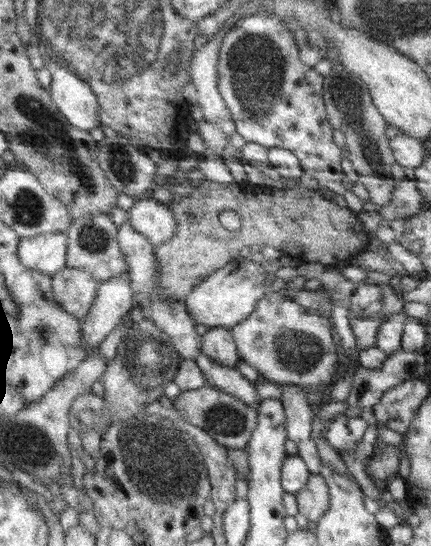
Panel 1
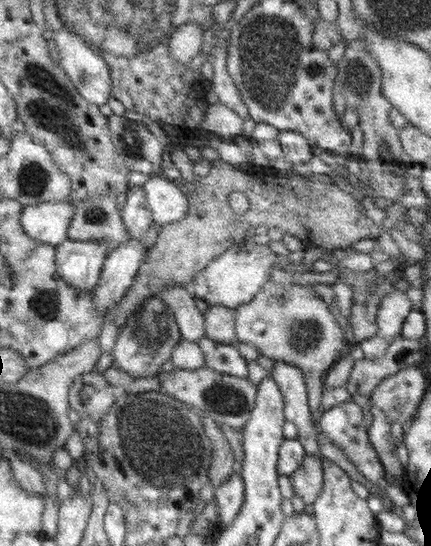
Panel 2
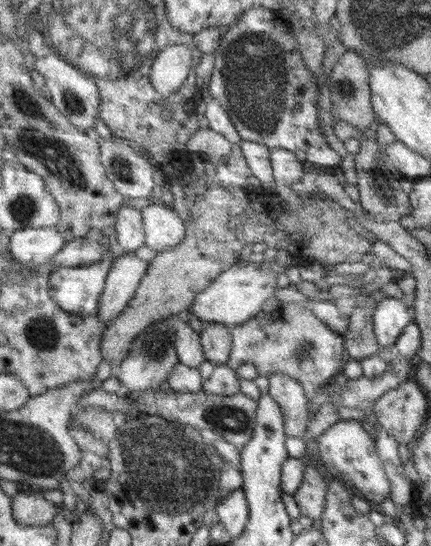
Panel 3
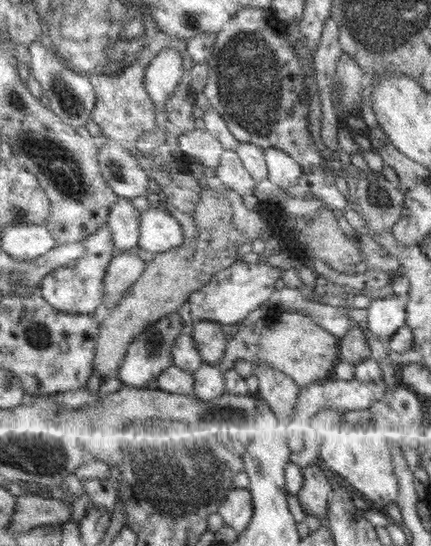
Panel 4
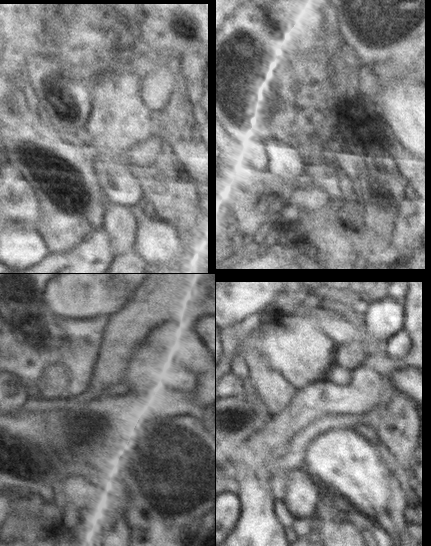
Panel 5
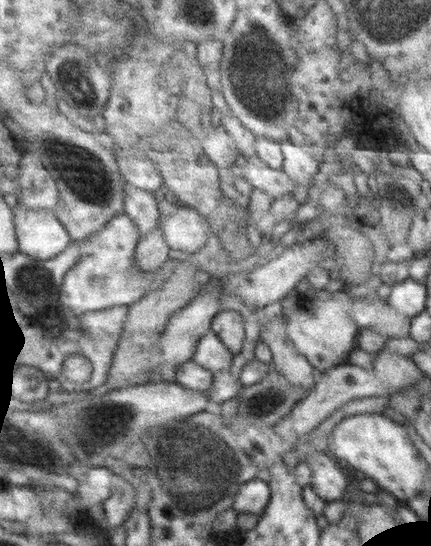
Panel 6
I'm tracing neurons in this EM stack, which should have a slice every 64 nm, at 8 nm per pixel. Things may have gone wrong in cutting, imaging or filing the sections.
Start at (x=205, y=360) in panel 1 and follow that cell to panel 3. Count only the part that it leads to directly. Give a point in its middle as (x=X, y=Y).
(x=224, y=381)

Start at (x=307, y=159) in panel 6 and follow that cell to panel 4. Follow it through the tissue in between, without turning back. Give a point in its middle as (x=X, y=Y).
(x=284, y=169)

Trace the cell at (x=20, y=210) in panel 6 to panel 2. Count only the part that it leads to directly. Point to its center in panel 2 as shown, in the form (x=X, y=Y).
(x=51, y=222)

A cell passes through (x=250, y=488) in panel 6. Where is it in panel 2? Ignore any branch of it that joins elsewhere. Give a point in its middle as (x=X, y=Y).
(x=232, y=498)

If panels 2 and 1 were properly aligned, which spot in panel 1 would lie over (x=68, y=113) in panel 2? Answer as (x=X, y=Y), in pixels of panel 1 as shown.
(x=57, y=140)

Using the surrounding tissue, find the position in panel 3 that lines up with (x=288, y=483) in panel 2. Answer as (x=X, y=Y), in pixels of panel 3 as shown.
(x=293, y=500)

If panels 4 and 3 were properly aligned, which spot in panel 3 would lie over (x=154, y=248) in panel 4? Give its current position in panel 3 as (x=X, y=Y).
(x=159, y=248)

